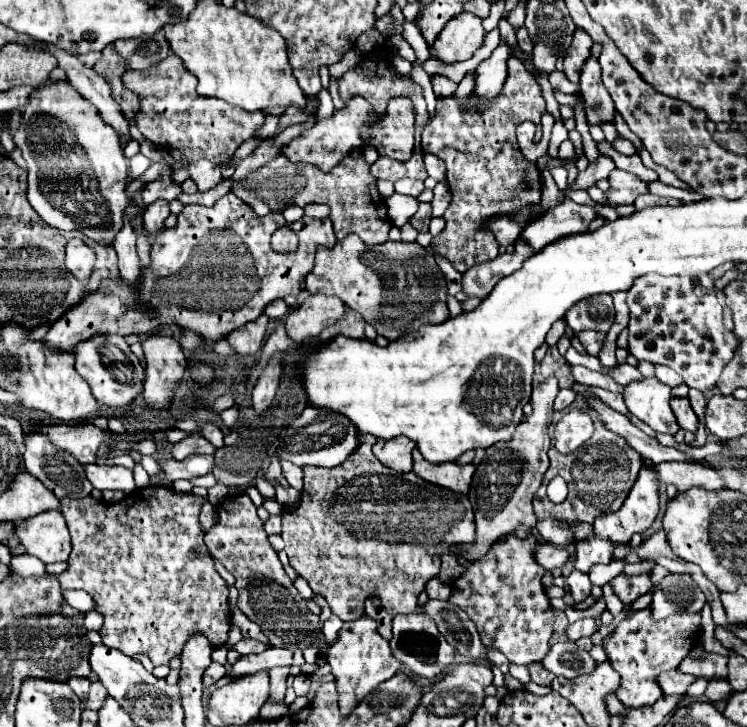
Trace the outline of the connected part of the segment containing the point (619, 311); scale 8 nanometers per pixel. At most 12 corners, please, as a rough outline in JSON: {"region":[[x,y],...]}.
{"region":[[625,292],[613,294],[615,300],[615,324],[627,328]]}

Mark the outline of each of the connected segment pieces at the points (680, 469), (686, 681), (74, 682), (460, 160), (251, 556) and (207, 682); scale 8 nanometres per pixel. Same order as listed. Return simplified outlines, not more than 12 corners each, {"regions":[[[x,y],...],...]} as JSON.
{"regions":[[[689,462],[657,464],[661,482],[679,492],[725,488],[717,470]],[[681,670],[659,674],[665,696],[685,696],[697,676]],[[71,676],[69,688],[81,698],[89,694],[87,678]],[[517,56],[493,106],[437,98],[421,148],[453,194],[435,254],[499,254],[483,222],[541,198],[515,128],[545,98]],[[247,494],[205,534],[237,578],[237,608],[273,646],[321,642]],[[219,662],[205,670],[203,686],[213,682],[225,676],[225,666]]]}

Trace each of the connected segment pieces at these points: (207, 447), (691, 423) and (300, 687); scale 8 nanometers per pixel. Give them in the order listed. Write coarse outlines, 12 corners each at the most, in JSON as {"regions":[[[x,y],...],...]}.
{"regions":[[[199,432],[173,446],[173,458],[215,454],[215,446]],[[671,398],[671,410],[683,430],[699,422],[687,398]],[[299,674],[293,680],[297,696],[307,696],[311,688],[311,678]]]}

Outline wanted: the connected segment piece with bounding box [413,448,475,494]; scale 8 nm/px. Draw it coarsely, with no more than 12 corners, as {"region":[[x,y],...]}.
{"region":[[413,450],[413,472],[455,492],[467,492],[473,464],[433,464]]}

